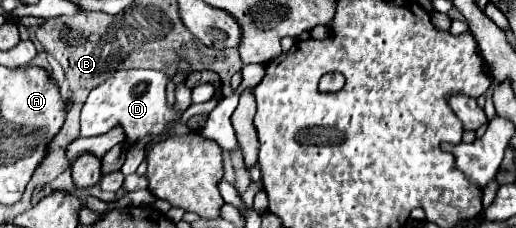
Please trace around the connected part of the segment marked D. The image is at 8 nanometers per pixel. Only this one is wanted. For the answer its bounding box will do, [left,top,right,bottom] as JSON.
[80,71,180,143]

